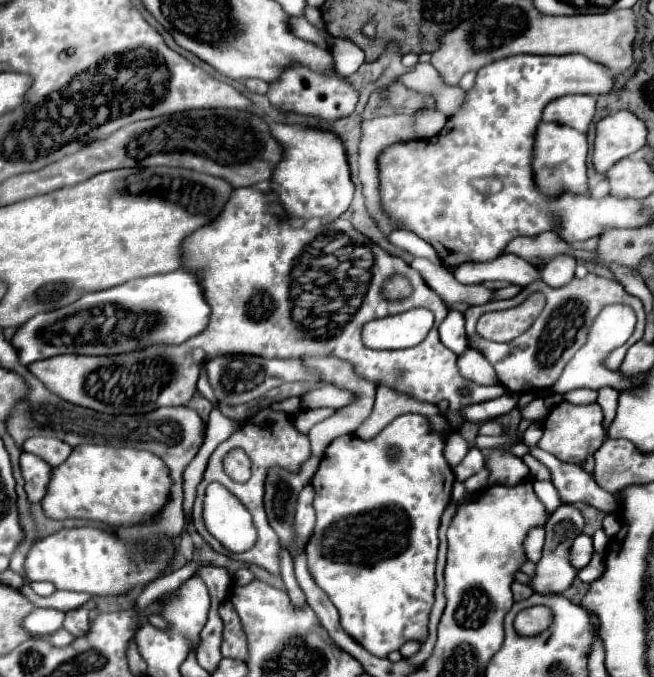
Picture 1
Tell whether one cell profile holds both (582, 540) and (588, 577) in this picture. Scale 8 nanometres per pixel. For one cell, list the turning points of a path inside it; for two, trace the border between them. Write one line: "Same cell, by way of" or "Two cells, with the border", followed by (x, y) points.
Two cells, with the border (579, 571), (582, 568), (585, 568), (590, 563), (590, 560), (592, 559), (592, 556), (595, 553)

